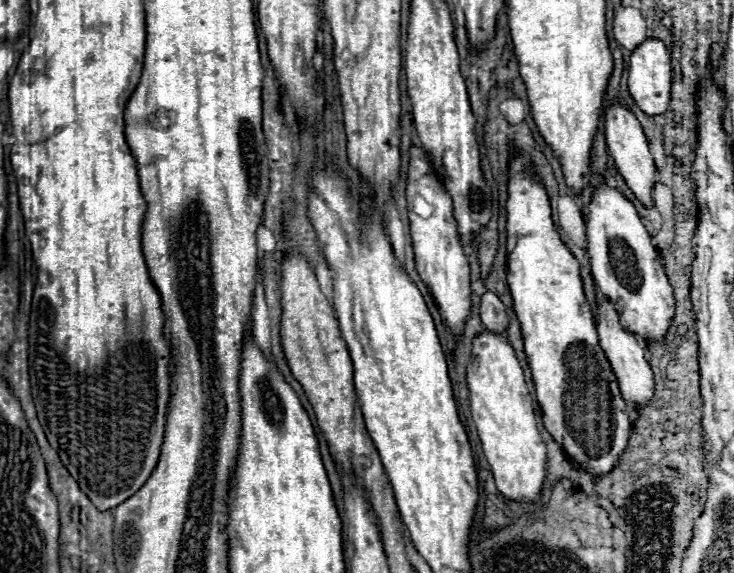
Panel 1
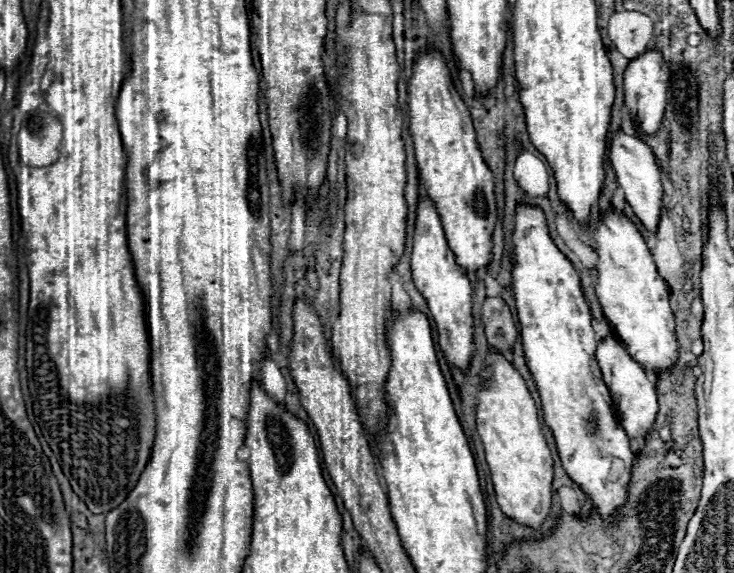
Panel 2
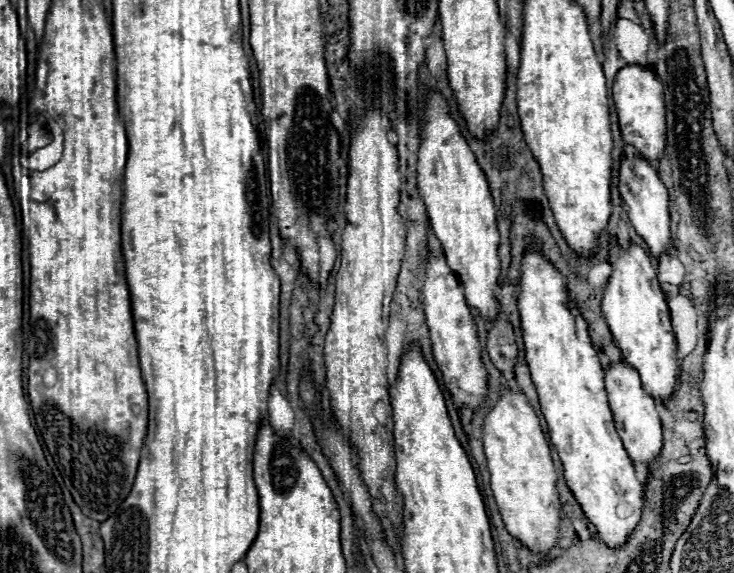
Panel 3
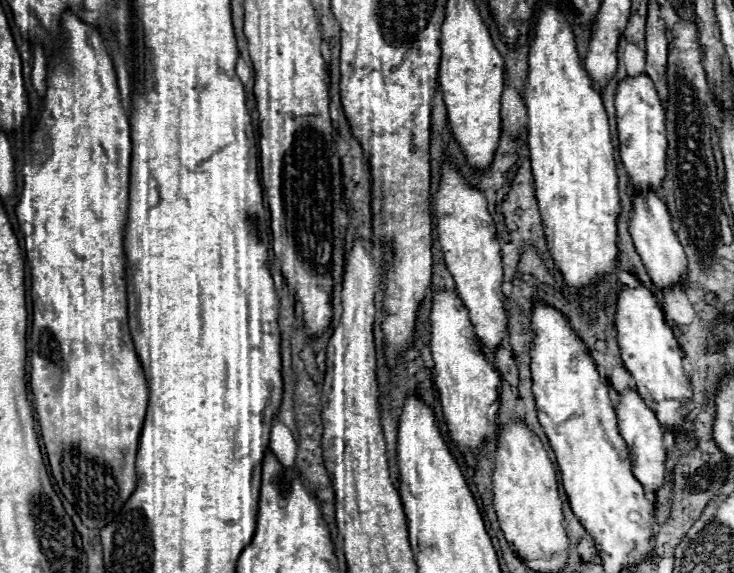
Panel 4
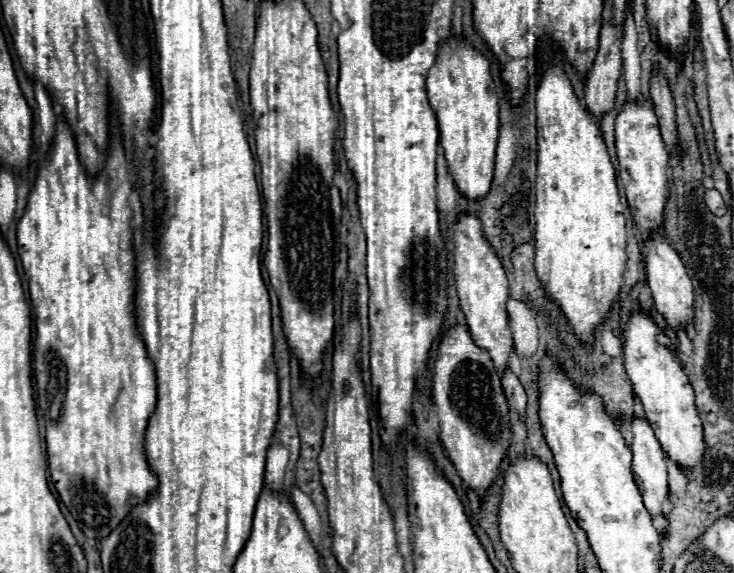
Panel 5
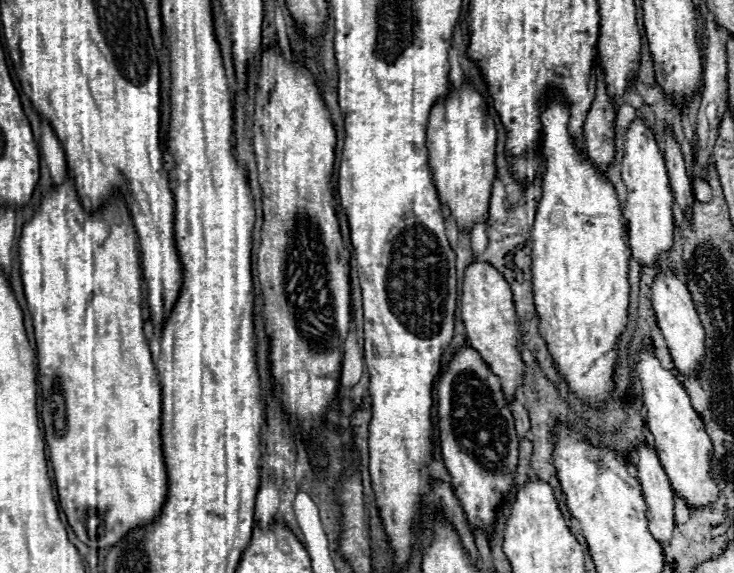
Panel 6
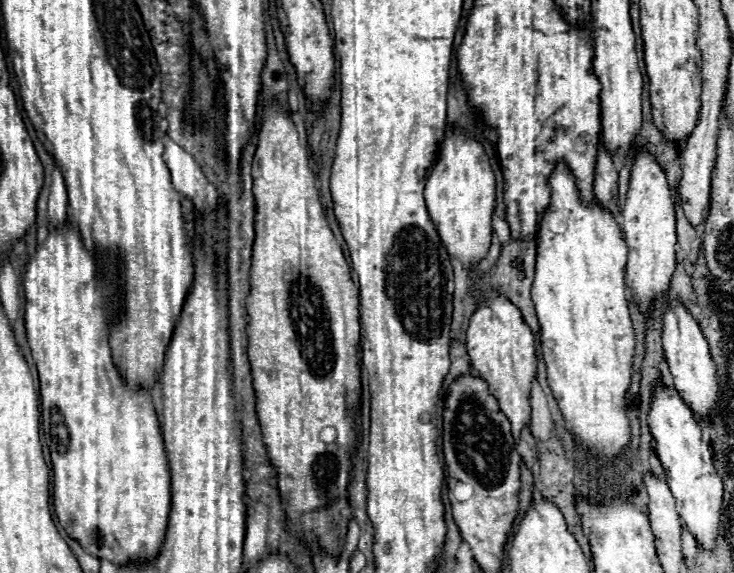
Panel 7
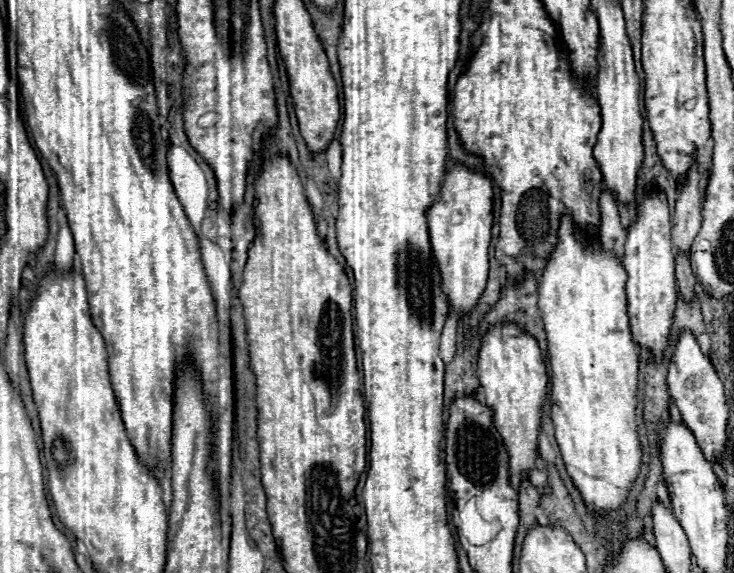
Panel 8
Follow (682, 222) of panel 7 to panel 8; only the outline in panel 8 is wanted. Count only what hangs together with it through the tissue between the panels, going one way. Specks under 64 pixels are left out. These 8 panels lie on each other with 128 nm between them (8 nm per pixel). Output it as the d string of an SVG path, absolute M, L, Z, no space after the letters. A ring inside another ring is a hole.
M688 256L676 258L676 280L678 280L678 290L684 298L684 302L692 302L696 298L696 292L694 292L694 276L690 270Z

